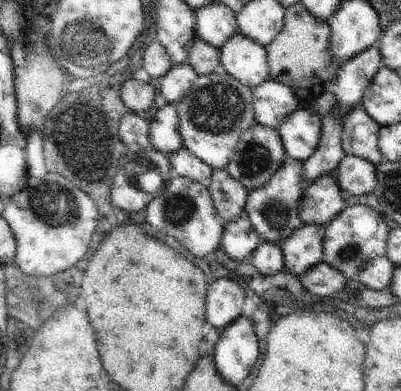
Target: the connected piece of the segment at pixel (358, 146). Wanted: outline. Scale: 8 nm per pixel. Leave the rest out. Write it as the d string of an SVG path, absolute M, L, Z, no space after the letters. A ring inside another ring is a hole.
M356 106L345 115L342 130L342 149L345 155L364 158L374 165L383 162L377 143L381 127L364 111Z

